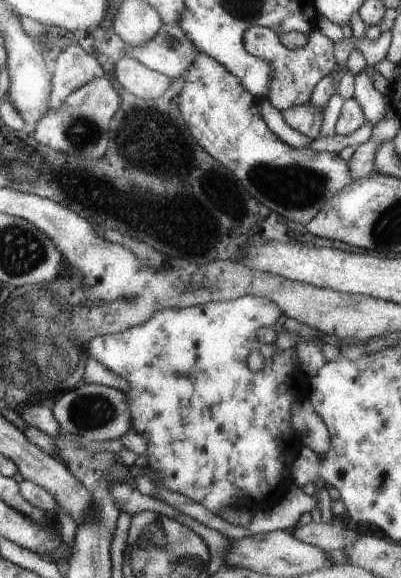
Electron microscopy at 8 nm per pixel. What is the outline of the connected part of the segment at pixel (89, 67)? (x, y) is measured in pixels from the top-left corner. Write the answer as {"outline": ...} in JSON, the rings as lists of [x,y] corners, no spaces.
{"outline":[[[78,44],[65,46],[54,60],[48,108],[59,108],[73,90],[93,78],[103,77],[103,70],[95,57],[83,51]]]}

